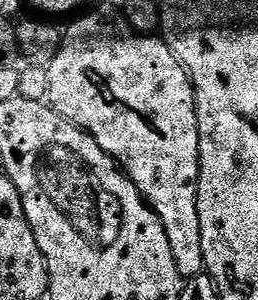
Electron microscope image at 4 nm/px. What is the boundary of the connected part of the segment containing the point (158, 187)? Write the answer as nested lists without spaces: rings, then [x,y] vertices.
[[[88,16],[80,20],[69,32],[65,31],[58,54],[52,63],[47,65],[50,78],[50,90],[47,103],[62,118],[66,118],[74,126],[78,126],[84,132],[88,132],[102,146],[107,156],[111,156],[120,165],[125,176],[132,181],[133,186],[140,191],[145,204],[156,213],[166,230],[166,238],[170,238],[170,250],[174,254],[174,266],[178,266],[178,274],[185,281],[193,280],[195,276],[205,275],[204,255],[202,254],[202,226],[198,222],[198,178],[200,177],[200,135],[198,134],[198,114],[196,113],[196,95],[192,89],[192,80],[188,77],[188,71],[180,65],[180,60],[168,49],[167,43],[155,35],[140,36],[132,31],[127,24],[119,19],[111,20],[108,16],[100,16],[95,20]]]

